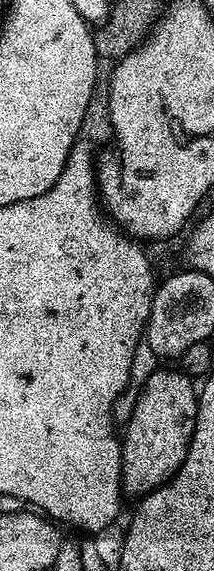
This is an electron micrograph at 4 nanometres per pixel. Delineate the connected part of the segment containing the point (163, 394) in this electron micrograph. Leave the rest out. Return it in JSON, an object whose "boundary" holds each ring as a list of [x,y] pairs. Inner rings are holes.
{"boundary":[[[178,368],[156,369],[141,383],[134,411],[124,426],[126,435],[120,438],[122,489],[127,495],[141,496],[157,490],[184,464],[198,423],[198,396],[195,383]]]}

